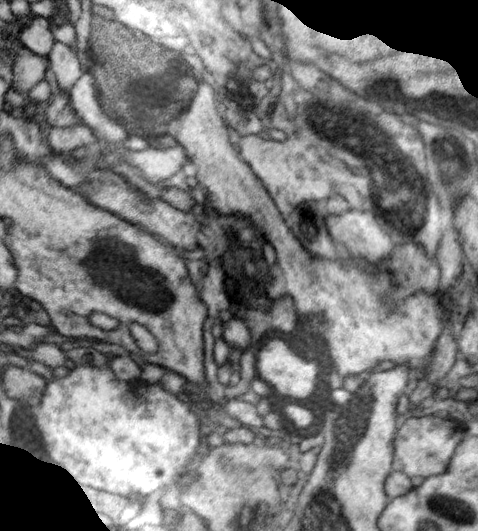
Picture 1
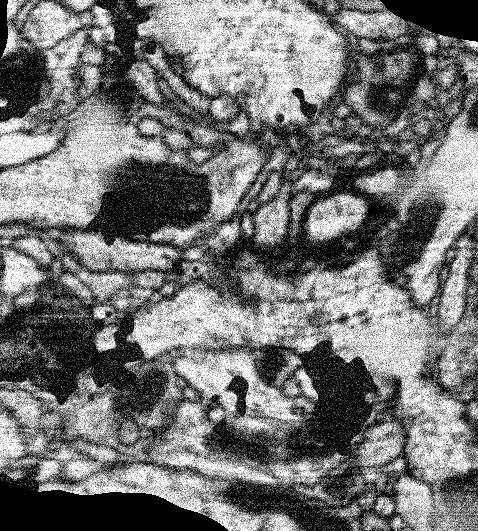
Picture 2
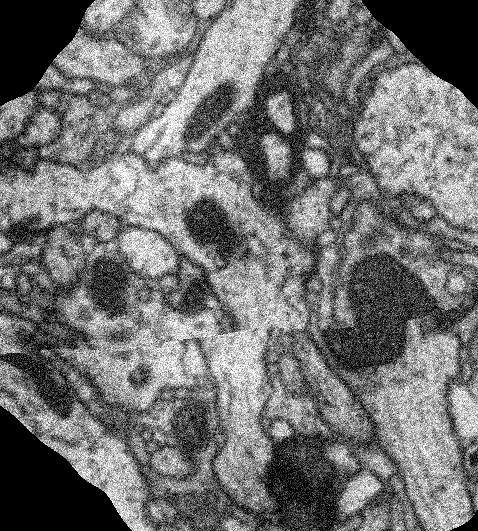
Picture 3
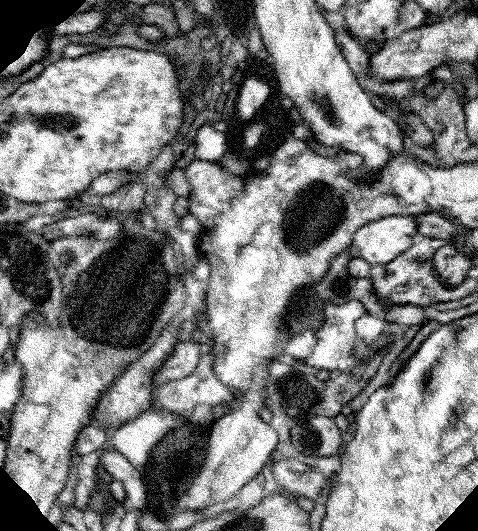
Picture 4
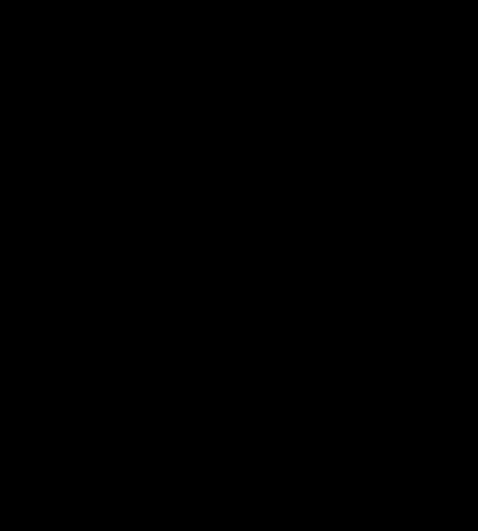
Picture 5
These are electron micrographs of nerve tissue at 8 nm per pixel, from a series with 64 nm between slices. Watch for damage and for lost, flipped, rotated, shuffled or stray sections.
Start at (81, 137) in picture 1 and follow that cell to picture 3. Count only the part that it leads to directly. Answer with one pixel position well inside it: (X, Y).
(372, 459)

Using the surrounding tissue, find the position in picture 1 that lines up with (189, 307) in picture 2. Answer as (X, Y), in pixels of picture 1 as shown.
(220, 197)

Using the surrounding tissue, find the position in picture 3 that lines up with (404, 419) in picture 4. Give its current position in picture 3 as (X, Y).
(85, 438)

